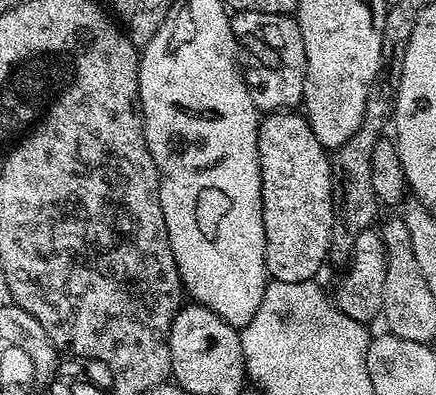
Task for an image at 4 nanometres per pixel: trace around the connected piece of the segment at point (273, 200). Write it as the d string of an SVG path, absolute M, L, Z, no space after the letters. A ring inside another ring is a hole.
M283 111L268 113L258 123L258 158L262 168L262 218L264 219L264 235L266 236L266 272L273 280L284 283L300 283L315 280L319 275L318 268L328 261L330 238L336 224L336 202L334 200L334 179L332 176L332 161L328 150L312 135L312 127L306 122L305 116L298 111Z

